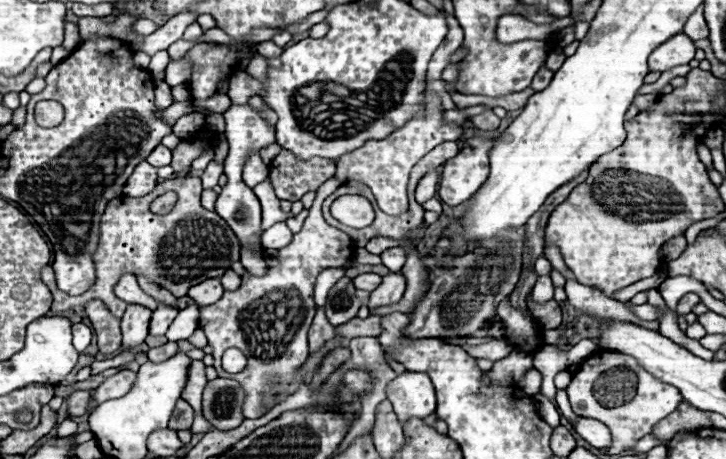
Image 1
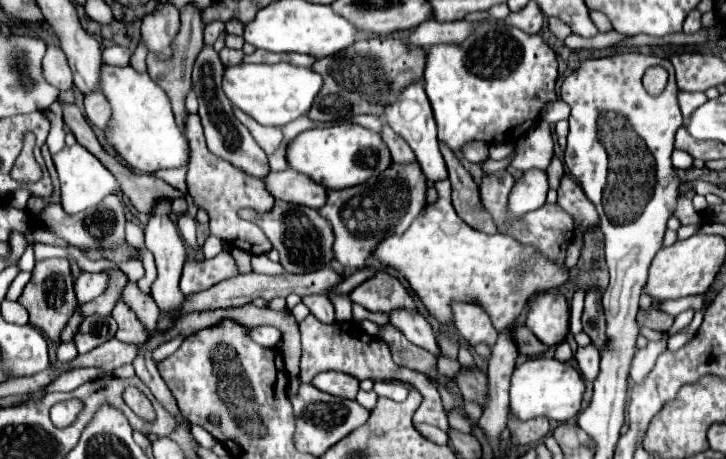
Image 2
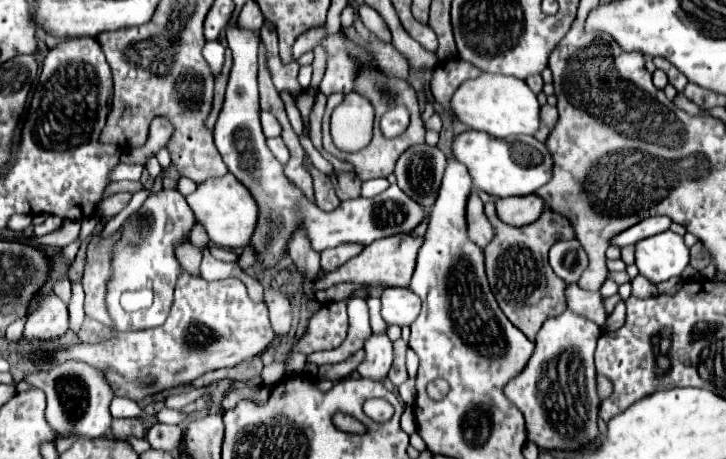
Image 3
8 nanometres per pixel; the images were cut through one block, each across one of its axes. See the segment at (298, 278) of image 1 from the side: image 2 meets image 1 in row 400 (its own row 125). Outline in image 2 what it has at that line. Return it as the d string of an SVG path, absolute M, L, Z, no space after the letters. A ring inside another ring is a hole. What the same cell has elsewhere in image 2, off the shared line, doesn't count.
M234 108L234 114L236 114L236 118L250 130L250 134L254 136L254 140L258 142L258 146L264 148L266 154L272 154L272 152L280 146L280 140L282 140L282 132L280 132L280 128L260 126L254 118L250 118L248 114L242 114L238 108Z

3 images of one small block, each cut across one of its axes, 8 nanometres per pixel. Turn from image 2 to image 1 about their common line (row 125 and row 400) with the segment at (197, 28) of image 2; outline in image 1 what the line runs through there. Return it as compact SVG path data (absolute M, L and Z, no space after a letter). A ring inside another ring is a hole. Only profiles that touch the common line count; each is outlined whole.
M180 398L176 402L176 410L174 410L172 418L170 418L168 428L172 428L172 430L190 430L192 428L192 418L194 418L192 406L186 400Z

